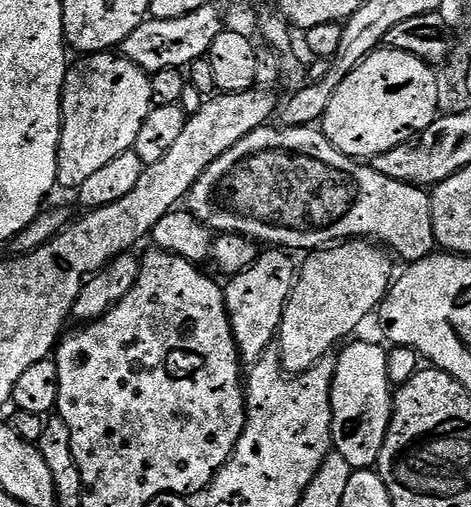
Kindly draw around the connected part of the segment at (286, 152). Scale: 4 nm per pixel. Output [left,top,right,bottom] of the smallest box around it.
[186,126,437,262]

